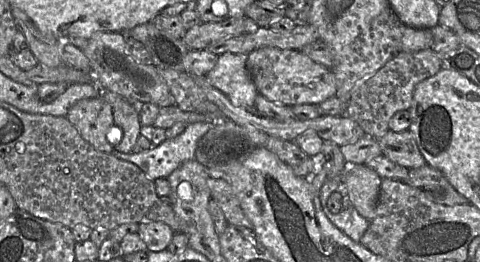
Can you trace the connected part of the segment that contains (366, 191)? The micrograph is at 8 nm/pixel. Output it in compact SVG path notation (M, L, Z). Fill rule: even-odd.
M350 165L340 182L358 213L371 222L375 218L382 178L366 165Z

